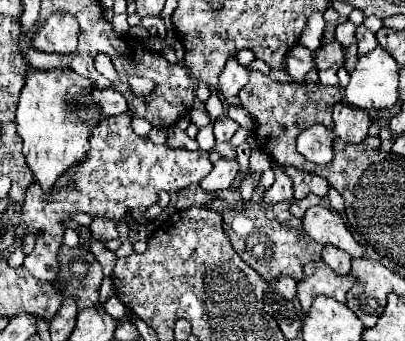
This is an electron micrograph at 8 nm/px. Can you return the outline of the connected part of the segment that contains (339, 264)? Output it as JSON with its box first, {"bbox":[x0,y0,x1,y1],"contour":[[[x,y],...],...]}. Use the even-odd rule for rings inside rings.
{"bbox":[322,245,350,275],"contour":[[[326,245],[322,251],[322,261],[336,273],[336,275],[348,275],[350,273],[350,255],[342,253],[338,247]]]}

